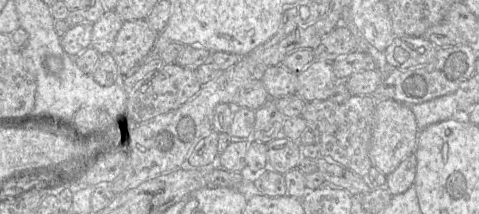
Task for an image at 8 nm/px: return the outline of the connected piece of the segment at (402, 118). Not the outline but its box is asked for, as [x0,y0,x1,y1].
[369,99,420,174]

